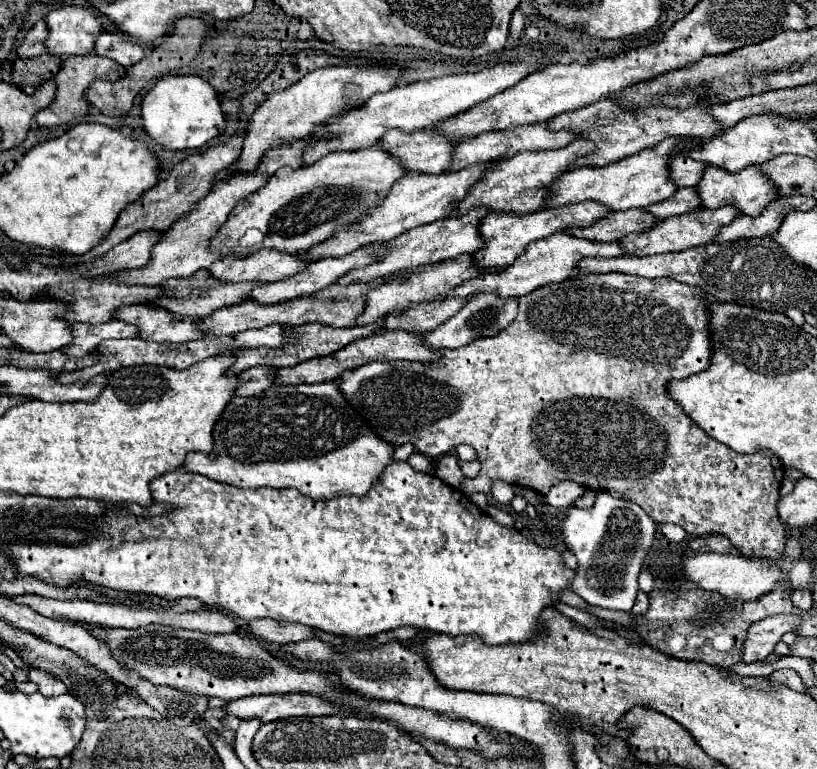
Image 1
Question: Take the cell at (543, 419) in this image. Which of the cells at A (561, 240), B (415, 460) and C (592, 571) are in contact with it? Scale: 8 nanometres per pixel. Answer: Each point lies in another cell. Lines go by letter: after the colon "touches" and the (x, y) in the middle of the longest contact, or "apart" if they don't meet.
A: touches (547, 284)
B: touches (423, 454)
C: touches (644, 510)

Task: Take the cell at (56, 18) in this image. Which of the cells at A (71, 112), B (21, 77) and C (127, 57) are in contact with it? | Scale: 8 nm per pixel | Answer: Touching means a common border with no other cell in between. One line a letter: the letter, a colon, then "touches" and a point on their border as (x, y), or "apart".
A: touches (78, 55)
B: touches (54, 55)
C: touches (95, 41)

